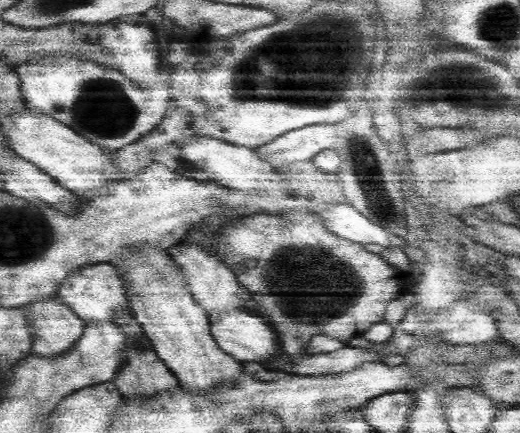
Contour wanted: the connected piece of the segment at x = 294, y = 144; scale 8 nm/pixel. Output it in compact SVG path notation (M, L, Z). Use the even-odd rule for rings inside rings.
M316 123L293 129L276 137L274 141L260 145L258 155L264 155L272 165L288 165L298 161L310 161L325 149L333 149L336 139L335 125Z

